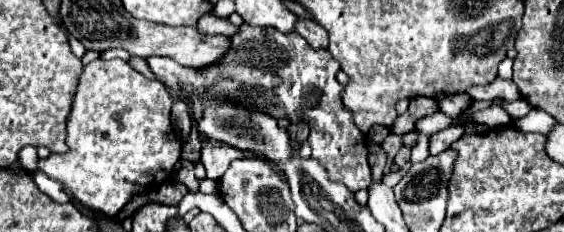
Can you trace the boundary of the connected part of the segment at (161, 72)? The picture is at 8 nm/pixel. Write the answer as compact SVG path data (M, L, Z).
M241 24L239 34L231 38L229 52L221 58L221 62L217 62L217 66L195 72L191 68L177 66L177 62L161 56L147 58L147 64L159 80L173 88L175 96L179 96L181 90L191 96L195 120L199 120L199 114L203 112L201 104L207 102L207 96L225 96L227 100L239 102L247 108L251 106L255 110L263 110L275 118L287 116L291 122L307 120L311 128L311 156L325 166L329 178L343 182L351 192L363 190L371 184L367 140L357 130L349 110L341 102L343 86L335 78L341 66L331 58L329 50L309 48L297 32L279 34L279 30L275 28Z

